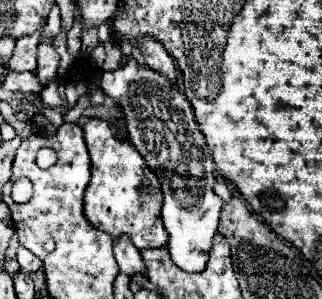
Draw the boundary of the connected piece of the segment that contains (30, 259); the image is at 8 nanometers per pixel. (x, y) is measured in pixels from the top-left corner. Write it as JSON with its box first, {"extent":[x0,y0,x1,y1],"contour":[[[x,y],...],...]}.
{"extent":[16,247,42,273],"contour":[[[18,247],[16,259],[18,259],[20,269],[22,269],[24,273],[36,273],[36,271],[40,271],[40,269],[42,269],[42,261],[40,261],[34,253],[26,251],[24,247]]]}

